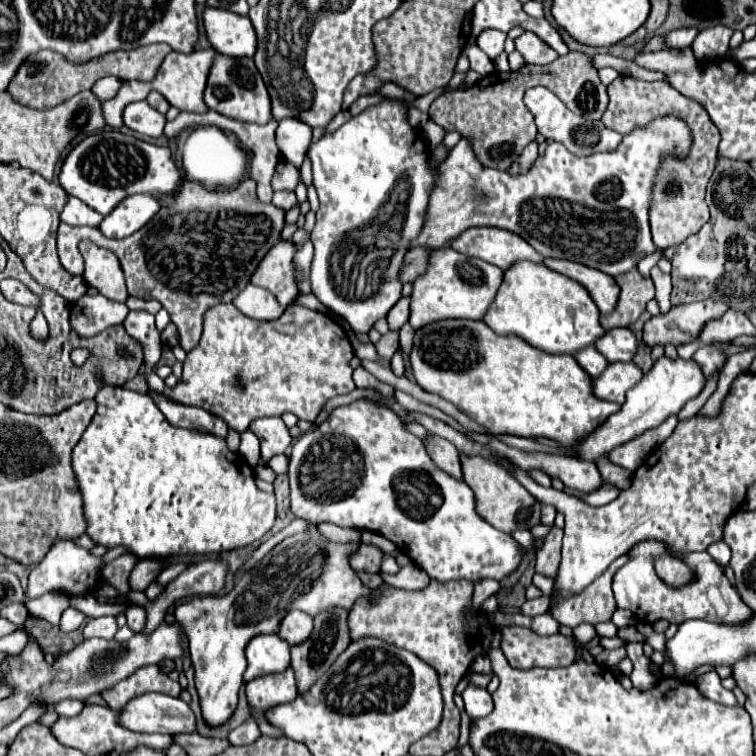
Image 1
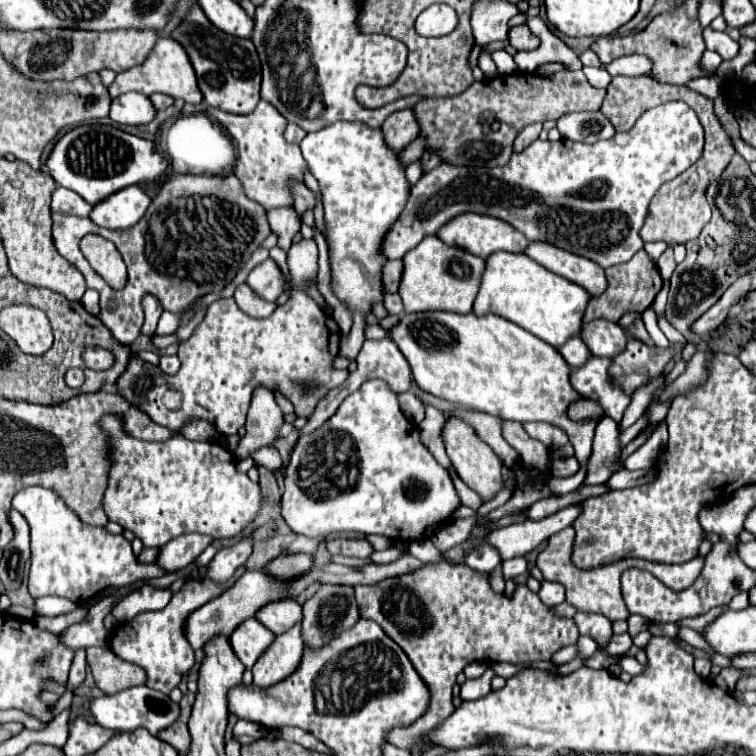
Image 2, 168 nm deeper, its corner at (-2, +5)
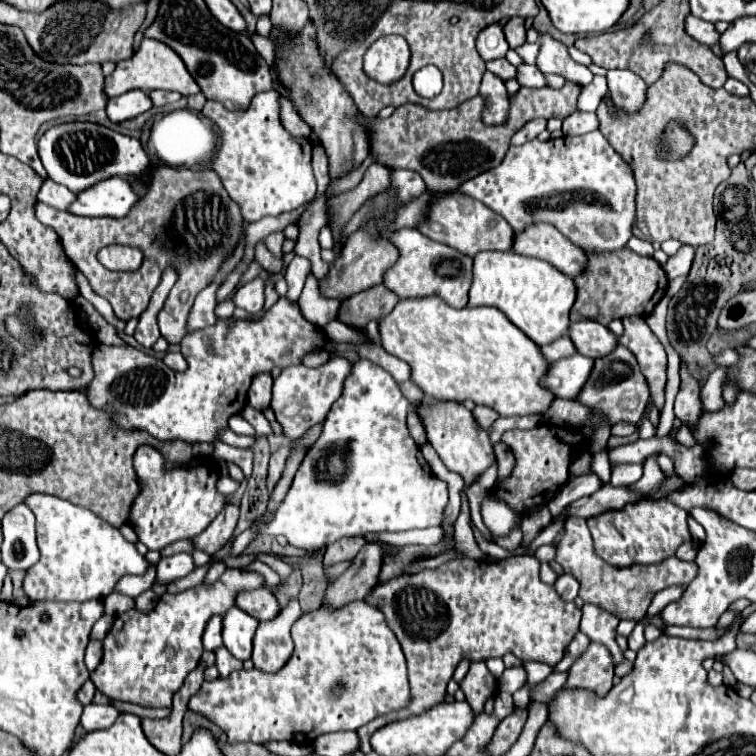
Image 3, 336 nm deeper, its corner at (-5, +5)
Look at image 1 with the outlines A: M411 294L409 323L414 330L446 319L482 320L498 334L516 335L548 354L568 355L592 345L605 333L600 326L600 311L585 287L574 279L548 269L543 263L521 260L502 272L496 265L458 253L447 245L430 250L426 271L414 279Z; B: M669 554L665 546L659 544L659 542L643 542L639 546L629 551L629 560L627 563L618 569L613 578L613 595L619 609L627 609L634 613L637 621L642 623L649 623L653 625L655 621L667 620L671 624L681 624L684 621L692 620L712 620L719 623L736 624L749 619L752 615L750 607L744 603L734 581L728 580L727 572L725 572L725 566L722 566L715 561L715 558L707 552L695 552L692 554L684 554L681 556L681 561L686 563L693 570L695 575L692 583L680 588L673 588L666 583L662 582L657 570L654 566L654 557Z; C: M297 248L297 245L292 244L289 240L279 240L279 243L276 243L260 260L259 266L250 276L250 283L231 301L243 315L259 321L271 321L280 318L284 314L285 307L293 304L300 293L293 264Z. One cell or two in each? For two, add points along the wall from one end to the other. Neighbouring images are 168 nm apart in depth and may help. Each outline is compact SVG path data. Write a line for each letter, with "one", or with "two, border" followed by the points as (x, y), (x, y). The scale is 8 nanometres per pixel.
A: two, border (503, 272), (501, 282), (491, 303), (484, 311), (482, 319)
B: one
C: two, border (250, 283), (266, 289), (284, 307)

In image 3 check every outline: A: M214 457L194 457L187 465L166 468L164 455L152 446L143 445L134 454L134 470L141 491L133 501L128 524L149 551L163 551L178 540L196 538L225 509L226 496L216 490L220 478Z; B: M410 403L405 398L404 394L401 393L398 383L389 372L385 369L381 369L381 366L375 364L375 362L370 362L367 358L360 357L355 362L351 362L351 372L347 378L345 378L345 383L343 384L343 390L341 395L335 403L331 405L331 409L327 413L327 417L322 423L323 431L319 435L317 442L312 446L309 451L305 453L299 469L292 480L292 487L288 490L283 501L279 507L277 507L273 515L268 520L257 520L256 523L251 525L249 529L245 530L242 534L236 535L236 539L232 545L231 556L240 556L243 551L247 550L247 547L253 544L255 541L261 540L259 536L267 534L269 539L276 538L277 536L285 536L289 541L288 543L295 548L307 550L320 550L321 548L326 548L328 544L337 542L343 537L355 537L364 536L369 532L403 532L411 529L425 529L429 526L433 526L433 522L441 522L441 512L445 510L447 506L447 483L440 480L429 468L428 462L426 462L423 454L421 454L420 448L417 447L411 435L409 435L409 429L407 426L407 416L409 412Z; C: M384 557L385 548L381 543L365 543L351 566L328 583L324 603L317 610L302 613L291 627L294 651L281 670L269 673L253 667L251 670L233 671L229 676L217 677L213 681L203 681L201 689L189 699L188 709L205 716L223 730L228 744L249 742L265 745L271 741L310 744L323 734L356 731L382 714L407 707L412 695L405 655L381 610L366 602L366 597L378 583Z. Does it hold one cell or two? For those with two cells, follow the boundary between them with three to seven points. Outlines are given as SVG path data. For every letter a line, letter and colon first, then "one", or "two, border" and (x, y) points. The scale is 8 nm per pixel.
A: one
B: one
C: two, border (365, 599), (349, 601), (342, 606), (332, 606), (324, 603)

